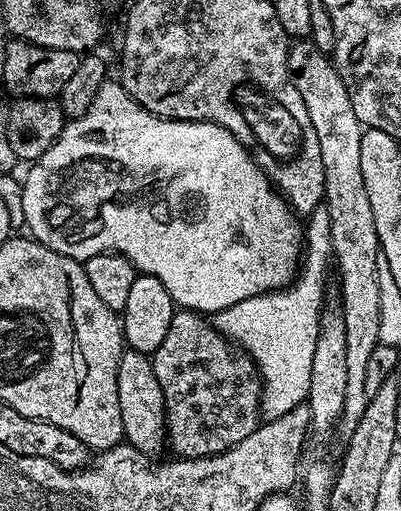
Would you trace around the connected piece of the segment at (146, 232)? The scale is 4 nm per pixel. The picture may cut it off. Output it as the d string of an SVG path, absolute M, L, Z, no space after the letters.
M106 80L94 96L94 104L82 116L71 119L64 127L60 138L42 157L27 167L28 175L22 178L22 203L25 212L27 233L46 248L62 256L70 256L83 264L90 256L113 253L126 256L140 274L149 274L162 280L162 288L170 292L177 307L215 316L220 311L238 304L238 300L250 300L250 296L267 294L269 290L282 290L296 280L302 261L302 222L291 206L284 201L284 195L268 180L260 169L259 161L251 158L249 147L242 145L232 133L213 122L191 122L177 118L159 118L126 92L119 81Z

